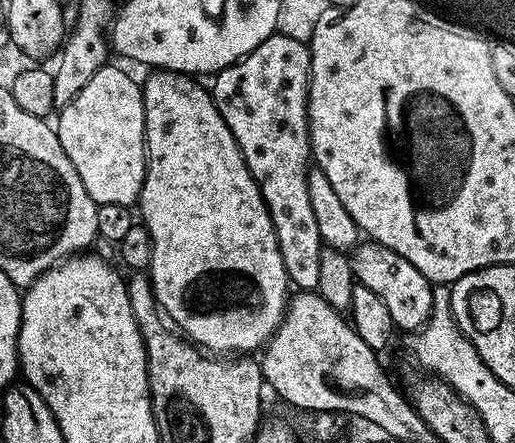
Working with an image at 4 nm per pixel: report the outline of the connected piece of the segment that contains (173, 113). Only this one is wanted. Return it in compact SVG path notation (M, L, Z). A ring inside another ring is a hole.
M153 71L150 74L150 77L143 81L147 164L139 198L139 217L151 235L151 263L147 270L147 276L153 284L153 294L162 314L188 340L202 350L208 351L213 355L252 354L254 352L252 349L258 348L257 350L260 350L269 344L273 334L281 326L281 320L285 317L285 307L291 296L289 276L283 267L283 255L279 251L279 239L275 235L275 227L271 223L271 215L267 211L263 195L259 191L259 187L239 151L239 143L235 143L235 135L231 135L227 123L223 123L223 115L219 115L219 111L215 107L212 92L206 86L204 89L197 82L200 80L194 79L188 73Z

